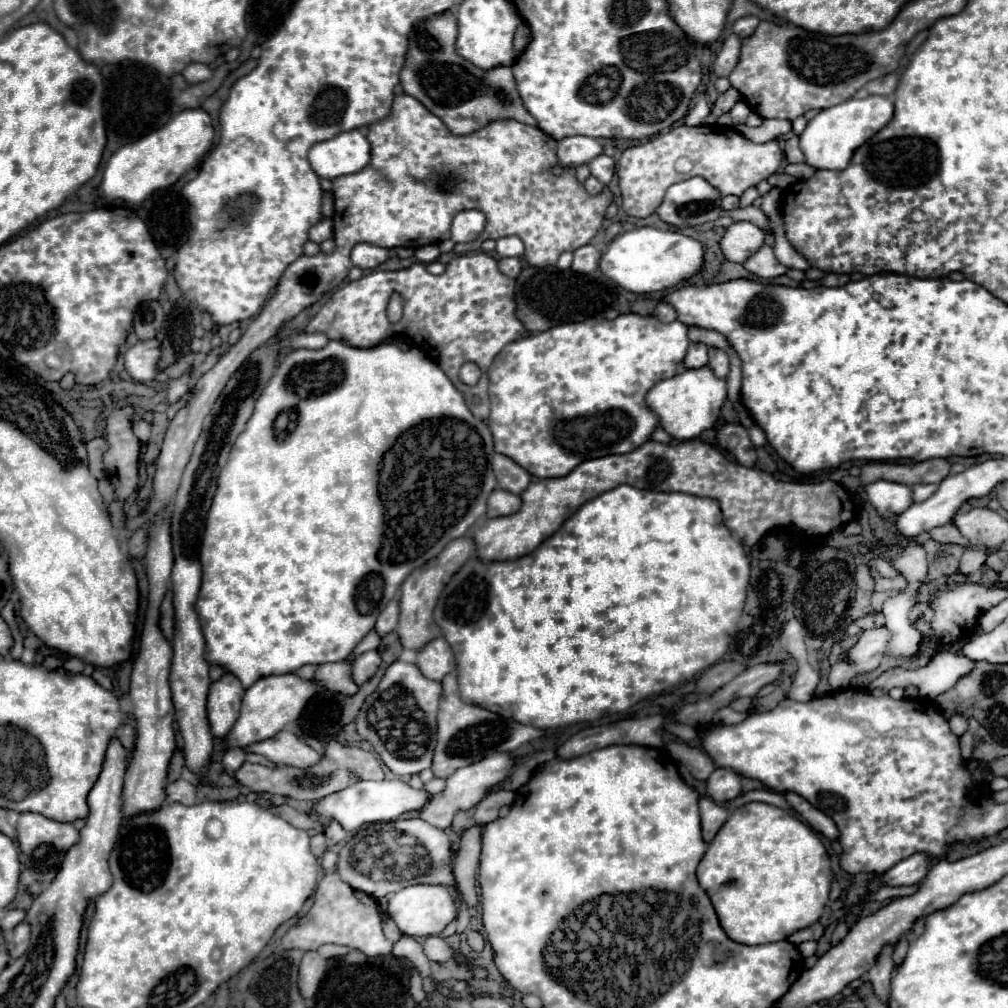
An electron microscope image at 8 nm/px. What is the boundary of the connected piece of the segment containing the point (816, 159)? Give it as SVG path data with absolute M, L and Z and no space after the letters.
M868 96L862 100L850 98L838 106L820 110L800 136L800 150L806 156L806 164L816 170L844 170L858 146L870 140L882 126L894 116L894 100L890 96Z

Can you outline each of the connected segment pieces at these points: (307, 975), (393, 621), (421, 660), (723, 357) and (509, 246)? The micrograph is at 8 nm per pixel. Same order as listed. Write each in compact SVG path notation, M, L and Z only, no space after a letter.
M306 952L300 962L298 986L304 998L312 998L320 986L320 980L326 974L326 960L318 952Z
M394 598L392 602L388 602L386 610L382 610L382 614L378 616L376 630L378 630L380 636L386 636L388 632L392 632L396 628L398 614L400 614L400 602L398 602L398 598Z
M434 638L416 652L416 666L430 680L442 680L456 670L452 648L444 638Z
M710 348L710 368L714 370L714 374L718 378L726 378L728 370L730 370L730 360L728 354L724 350L718 348Z
M504 236L496 240L498 256L524 256L524 242L518 236Z

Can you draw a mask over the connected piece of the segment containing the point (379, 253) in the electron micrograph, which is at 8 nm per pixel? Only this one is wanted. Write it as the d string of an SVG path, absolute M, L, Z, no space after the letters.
M362 242L362 244L356 244L352 250L352 264L362 268L362 270L374 270L376 266L380 266L390 256L392 256L392 250Z

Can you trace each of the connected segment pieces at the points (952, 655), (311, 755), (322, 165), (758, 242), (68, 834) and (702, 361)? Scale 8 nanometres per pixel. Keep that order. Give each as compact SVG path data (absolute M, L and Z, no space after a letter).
M954 650L938 652L928 666L922 666L918 670L904 670L904 668L886 670L870 684L870 692L874 696L884 696L894 686L916 684L920 688L920 696L932 700L938 694L952 688L962 676L970 674L972 668L974 662Z
M278 732L274 740L262 740L254 742L244 748L246 752L256 752L266 756L274 764L290 764L290 766L312 766L318 762L318 752L312 750L308 744L304 744L296 734L292 732Z
M360 130L342 132L326 142L318 142L308 154L312 170L320 178L338 178L356 174L370 162L370 142Z
M734 222L724 238L722 238L722 252L730 262L744 264L752 254L756 254L764 246L766 232L752 222Z
M26 812L26 814L20 814L20 820L18 820L18 842L20 842L20 862L26 870L32 872L34 880L48 886L56 874L60 872L60 866L62 866L62 860L64 860L64 854L80 840L80 832L72 826L72 824L64 824L64 822L56 822L56 820L50 820L42 814L32 814L32 812Z
M692 342L688 348L688 354L684 358L686 368L702 368L708 364L708 346L700 342Z

